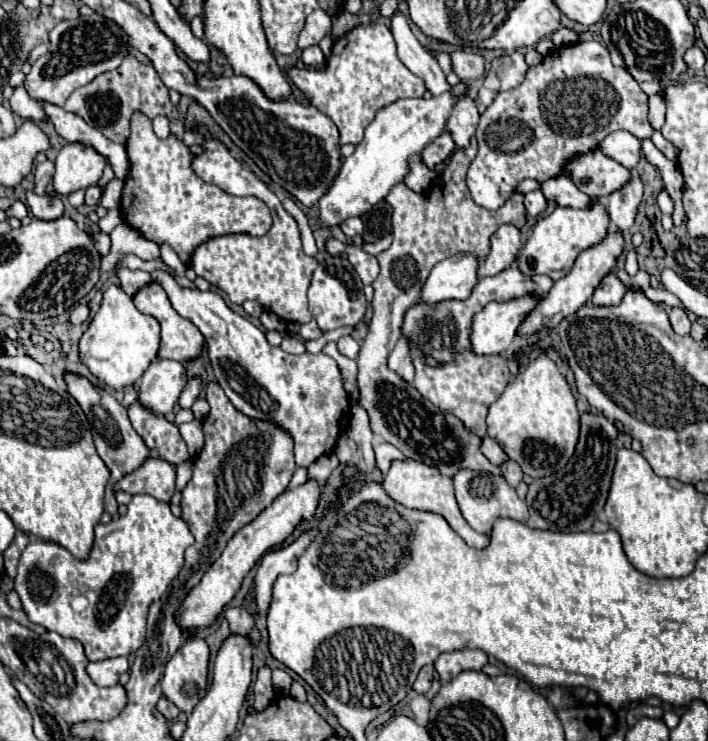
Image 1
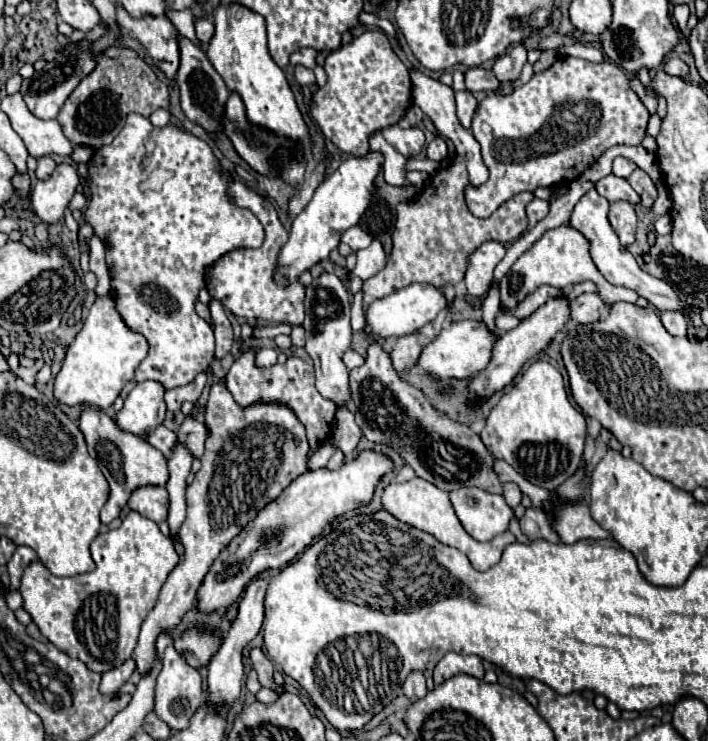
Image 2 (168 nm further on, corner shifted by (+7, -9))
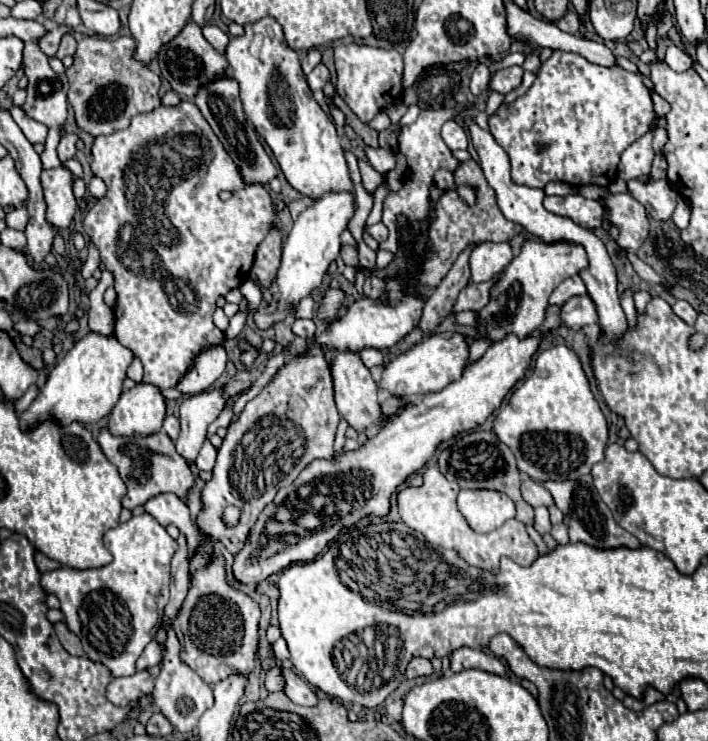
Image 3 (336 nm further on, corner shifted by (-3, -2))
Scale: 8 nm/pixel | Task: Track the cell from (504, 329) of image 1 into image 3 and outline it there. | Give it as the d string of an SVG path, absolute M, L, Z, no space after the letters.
M456 332L434 334L434 336L414 344L410 350L402 352L398 358L394 358L390 364L386 364L384 372L378 380L378 386L388 390L396 398L438 392L444 386L448 386L452 380L460 378L460 374L466 366L466 360L468 360L468 344L466 344L464 336L460 336Z

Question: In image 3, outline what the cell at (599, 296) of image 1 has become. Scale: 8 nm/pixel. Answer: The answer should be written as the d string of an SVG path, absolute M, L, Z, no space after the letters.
M576 296L570 298L562 308L560 308L560 318L564 322L564 326L568 326L570 330L580 330L586 324L596 324L598 322L598 314L596 314L596 306L590 300L590 296Z

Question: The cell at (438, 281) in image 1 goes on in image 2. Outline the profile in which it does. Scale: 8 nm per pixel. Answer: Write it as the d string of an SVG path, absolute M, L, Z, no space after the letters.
M410 285L402 291L396 291L388 297L382 297L378 301L374 301L366 315L366 329L376 337L376 339L388 339L388 337L400 337L400 335L408 335L418 331L422 325L426 325L428 321L432 321L442 309L444 305L448 305L448 301L444 301L444 293L442 289L436 289L434 285Z

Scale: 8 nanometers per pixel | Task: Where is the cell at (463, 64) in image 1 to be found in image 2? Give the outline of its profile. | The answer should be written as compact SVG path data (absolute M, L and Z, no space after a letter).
M470 67L464 73L464 81L466 81L466 89L468 91L494 91L498 89L498 79L494 77L492 71L486 71L482 67Z

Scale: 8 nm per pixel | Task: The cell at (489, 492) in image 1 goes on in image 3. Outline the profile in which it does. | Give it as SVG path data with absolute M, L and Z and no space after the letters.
M460 490L458 510L474 532L486 534L514 518L514 502L494 490Z

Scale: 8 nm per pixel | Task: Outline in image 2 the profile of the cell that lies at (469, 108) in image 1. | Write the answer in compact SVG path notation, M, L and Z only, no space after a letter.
M470 91L456 93L456 115L458 115L460 125L464 129L468 129L468 131L470 131L470 125L472 125L472 117L474 117L476 105L478 105L478 101L474 99L474 95Z

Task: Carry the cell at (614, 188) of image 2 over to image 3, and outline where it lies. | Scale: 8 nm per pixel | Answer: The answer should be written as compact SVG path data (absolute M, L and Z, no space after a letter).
M628 180L628 190L646 208L646 212L654 220L672 218L678 192L674 190L674 186L670 186L668 180L656 180L656 182L648 182L648 184L644 184L640 180Z

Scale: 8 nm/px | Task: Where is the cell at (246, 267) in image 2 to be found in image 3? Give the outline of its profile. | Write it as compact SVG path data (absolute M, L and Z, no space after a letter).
M270 230L270 234L258 246L256 260L250 270L250 278L256 278L260 286L274 284L278 262L280 262L280 250L282 250L282 234L280 230Z

